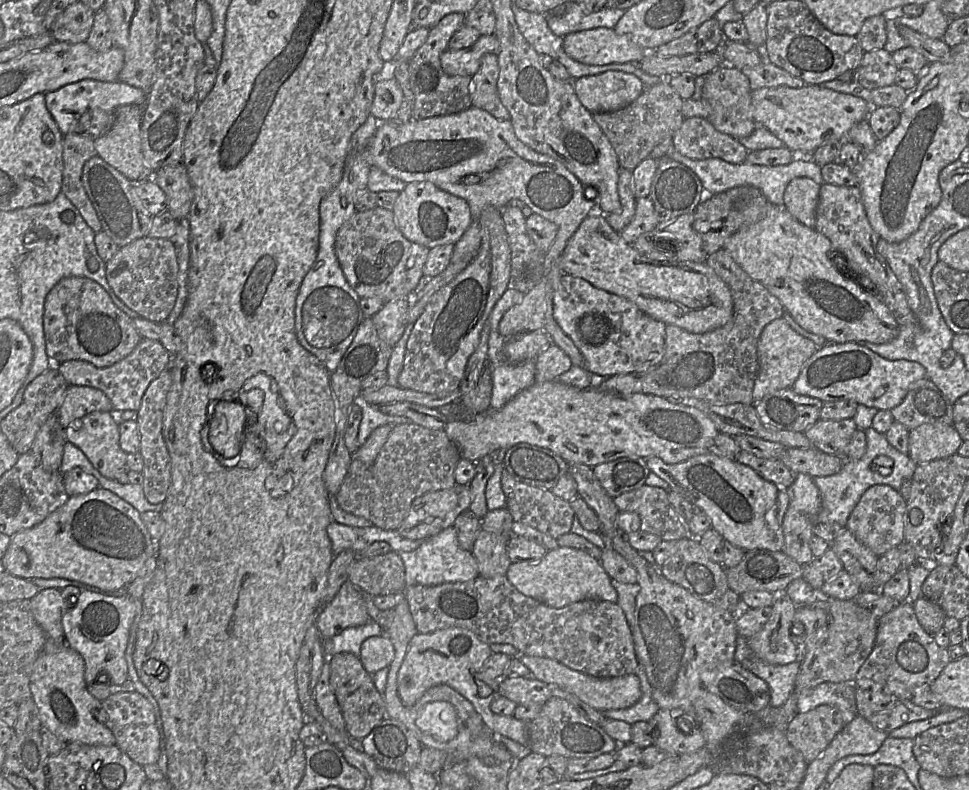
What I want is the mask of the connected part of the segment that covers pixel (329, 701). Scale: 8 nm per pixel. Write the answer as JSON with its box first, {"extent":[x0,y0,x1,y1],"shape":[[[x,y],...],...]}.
{"extent":[314,663,346,731],"shape":[[[330,663],[322,666],[321,674],[314,690],[315,703],[323,717],[338,731],[346,731],[342,711],[330,686]]]}

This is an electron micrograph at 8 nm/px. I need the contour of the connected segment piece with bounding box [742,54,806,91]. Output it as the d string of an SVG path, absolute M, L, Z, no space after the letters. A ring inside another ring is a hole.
M765 54L763 63L742 71L748 77L752 91L777 86L801 88L806 85L801 78L767 61Z

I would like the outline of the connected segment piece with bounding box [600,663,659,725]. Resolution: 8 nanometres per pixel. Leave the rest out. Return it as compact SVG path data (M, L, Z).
M639 663L636 675L640 680L640 687L642 690L640 699L634 705L625 709L600 711L604 714L606 719L612 718L631 725L638 721L648 722L659 710L657 703L652 697L652 688L646 672Z

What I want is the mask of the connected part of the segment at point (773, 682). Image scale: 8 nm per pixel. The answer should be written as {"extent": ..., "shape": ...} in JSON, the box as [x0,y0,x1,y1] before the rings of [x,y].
{"extent":[734,637,801,707],"shape":[[[742,637],[737,639],[734,662],[768,684],[770,705],[773,707],[782,706],[793,692],[801,663],[795,661],[785,665],[774,665],[763,662],[752,656],[747,639]]]}

